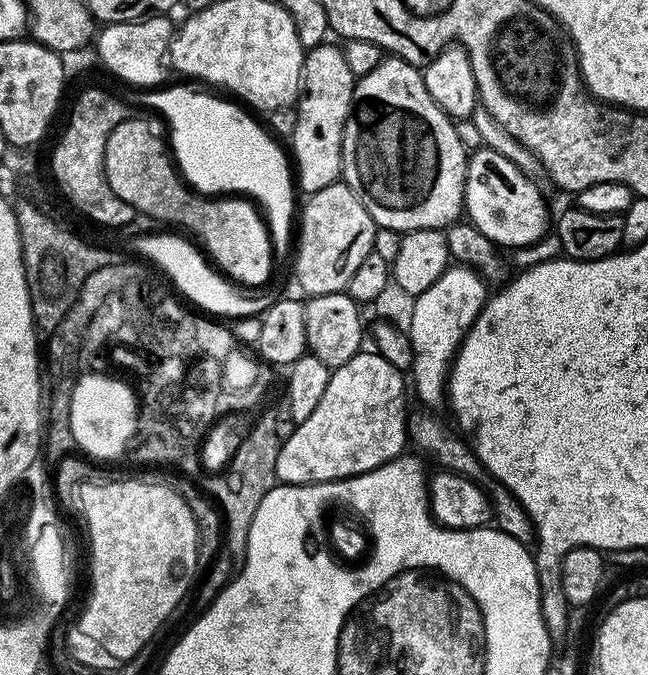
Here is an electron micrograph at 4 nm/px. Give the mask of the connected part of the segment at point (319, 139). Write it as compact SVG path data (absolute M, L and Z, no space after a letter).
M325 42L305 51L304 65L300 71L300 94L294 105L298 126L294 126L294 134L290 138L294 172L298 177L299 191L301 188L304 194L322 190L341 179L340 151L346 118L352 105L353 87L352 71L350 66L346 66L346 58L339 47L335 48L332 42Z

